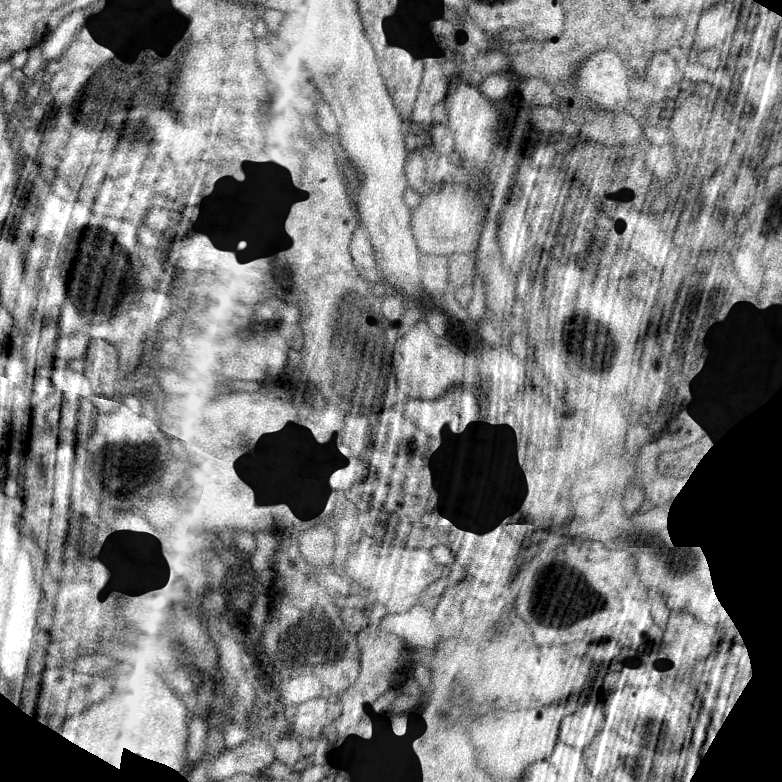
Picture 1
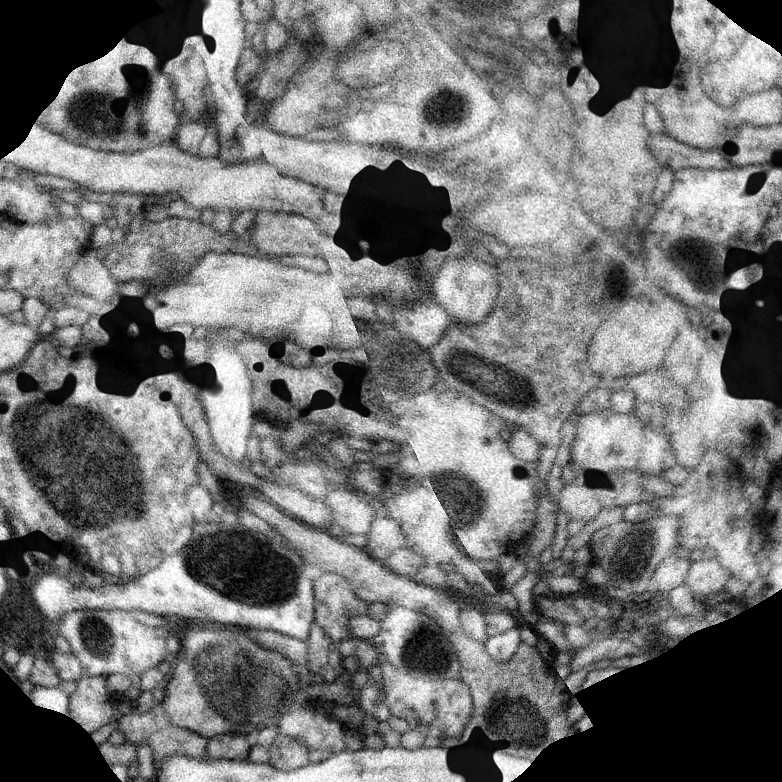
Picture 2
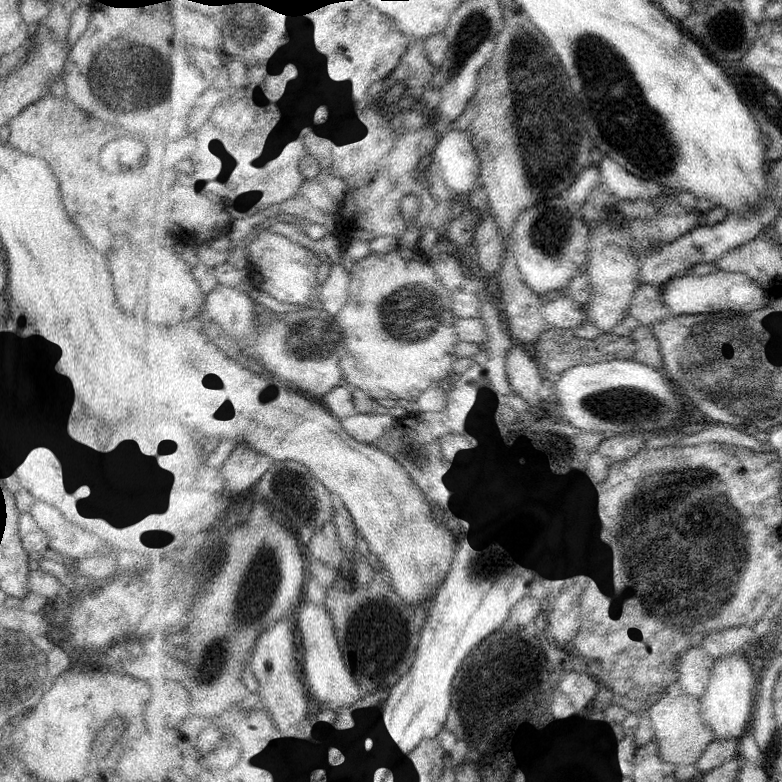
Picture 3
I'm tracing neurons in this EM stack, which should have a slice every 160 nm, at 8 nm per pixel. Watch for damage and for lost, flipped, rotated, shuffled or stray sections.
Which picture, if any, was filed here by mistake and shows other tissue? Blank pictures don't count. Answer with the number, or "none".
none

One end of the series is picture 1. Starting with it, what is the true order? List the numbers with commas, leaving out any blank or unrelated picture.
1, 2, 3

